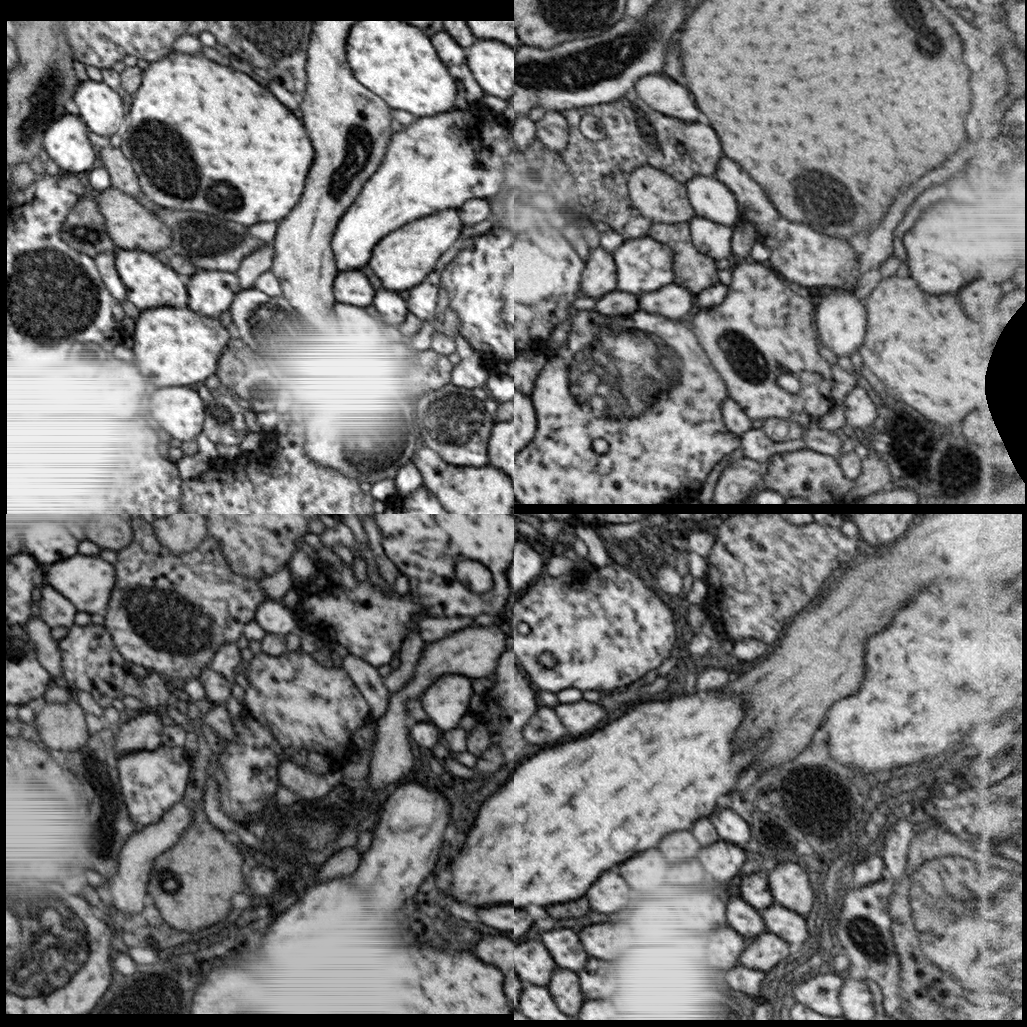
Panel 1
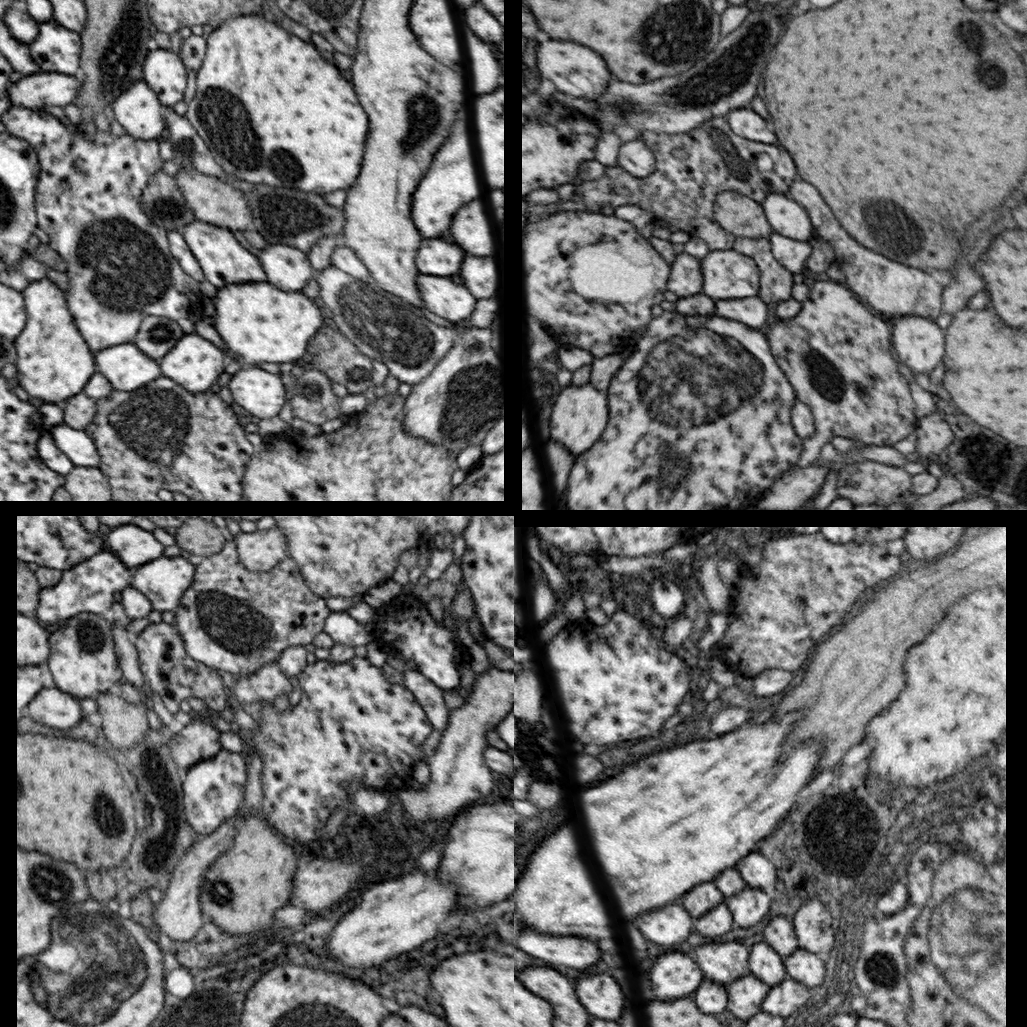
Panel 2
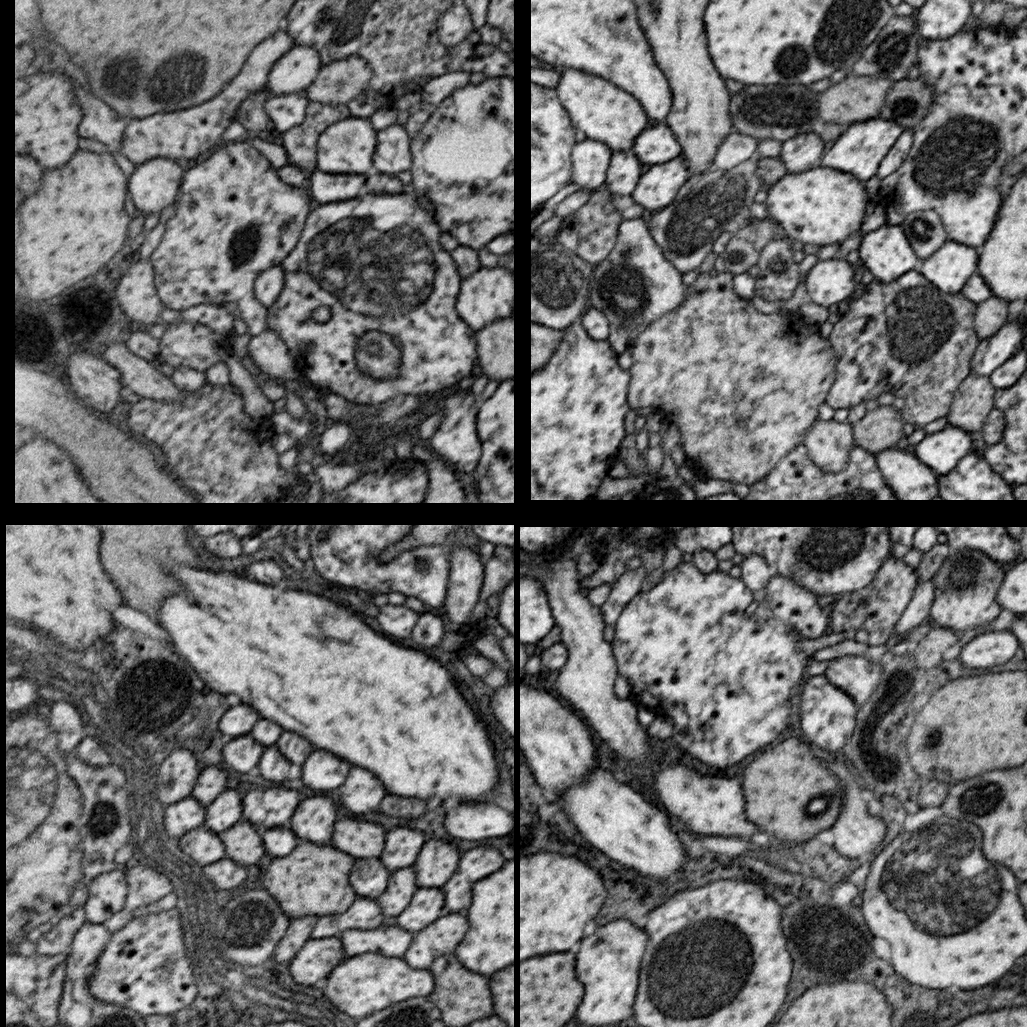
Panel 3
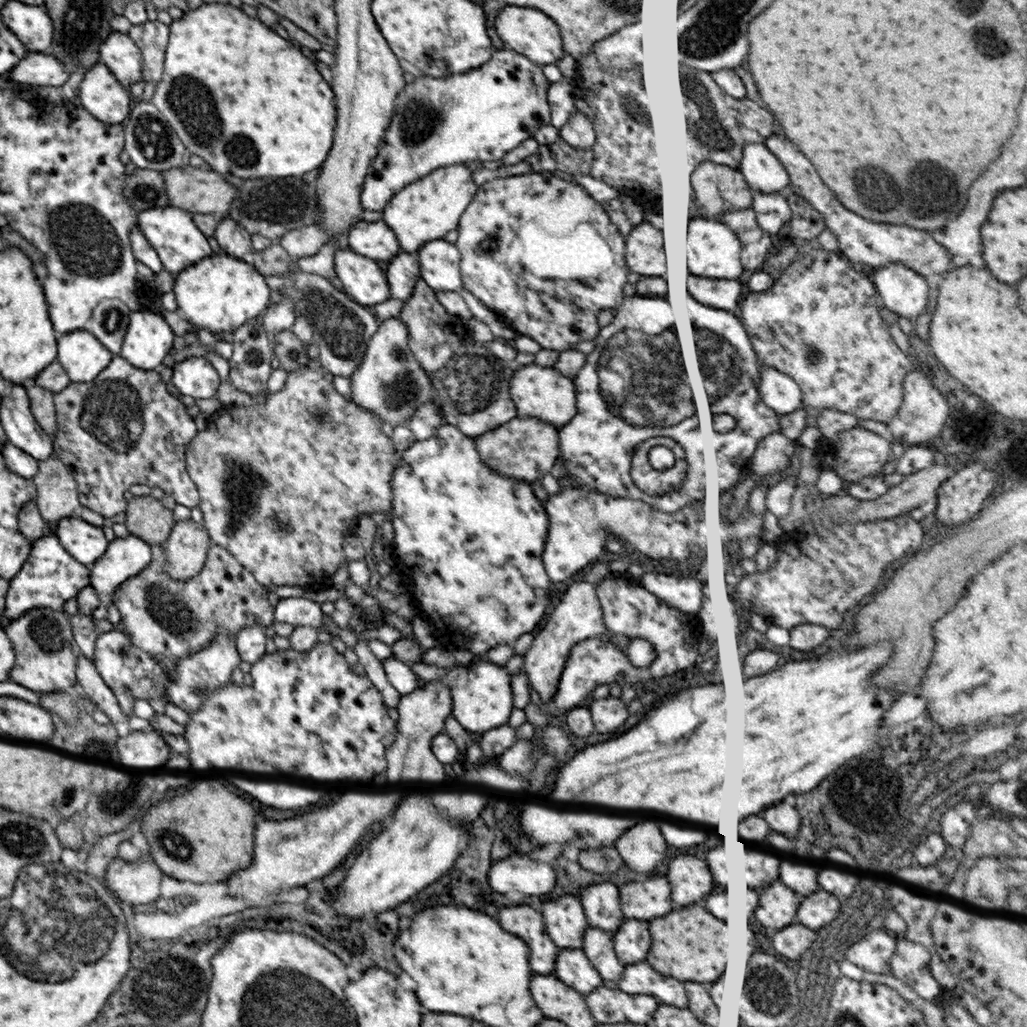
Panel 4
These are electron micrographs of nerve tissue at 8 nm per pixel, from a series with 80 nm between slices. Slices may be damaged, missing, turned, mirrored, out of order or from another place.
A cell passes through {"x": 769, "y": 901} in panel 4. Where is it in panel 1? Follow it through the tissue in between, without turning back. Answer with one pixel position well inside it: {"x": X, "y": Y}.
{"x": 724, "y": 948}

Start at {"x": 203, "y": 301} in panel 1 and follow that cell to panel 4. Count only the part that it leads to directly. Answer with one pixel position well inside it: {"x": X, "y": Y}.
{"x": 234, "y": 240}

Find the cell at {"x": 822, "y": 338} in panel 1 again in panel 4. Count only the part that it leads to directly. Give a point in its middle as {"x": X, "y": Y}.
{"x": 902, "y": 290}

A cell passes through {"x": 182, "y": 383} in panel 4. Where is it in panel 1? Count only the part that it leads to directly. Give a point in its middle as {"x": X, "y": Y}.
{"x": 181, "y": 412}

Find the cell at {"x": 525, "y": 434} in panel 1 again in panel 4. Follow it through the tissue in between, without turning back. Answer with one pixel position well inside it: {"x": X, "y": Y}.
{"x": 542, "y": 393}

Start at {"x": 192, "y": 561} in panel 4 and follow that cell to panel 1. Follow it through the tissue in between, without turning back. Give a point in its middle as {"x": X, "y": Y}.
{"x": 185, "y": 528}

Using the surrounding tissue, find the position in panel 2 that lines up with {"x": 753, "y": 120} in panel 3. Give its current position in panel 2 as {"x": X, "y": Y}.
{"x": 327, "y": 229}

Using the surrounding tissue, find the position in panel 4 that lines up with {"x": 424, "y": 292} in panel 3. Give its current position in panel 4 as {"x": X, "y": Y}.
{"x": 613, "y": 397}

